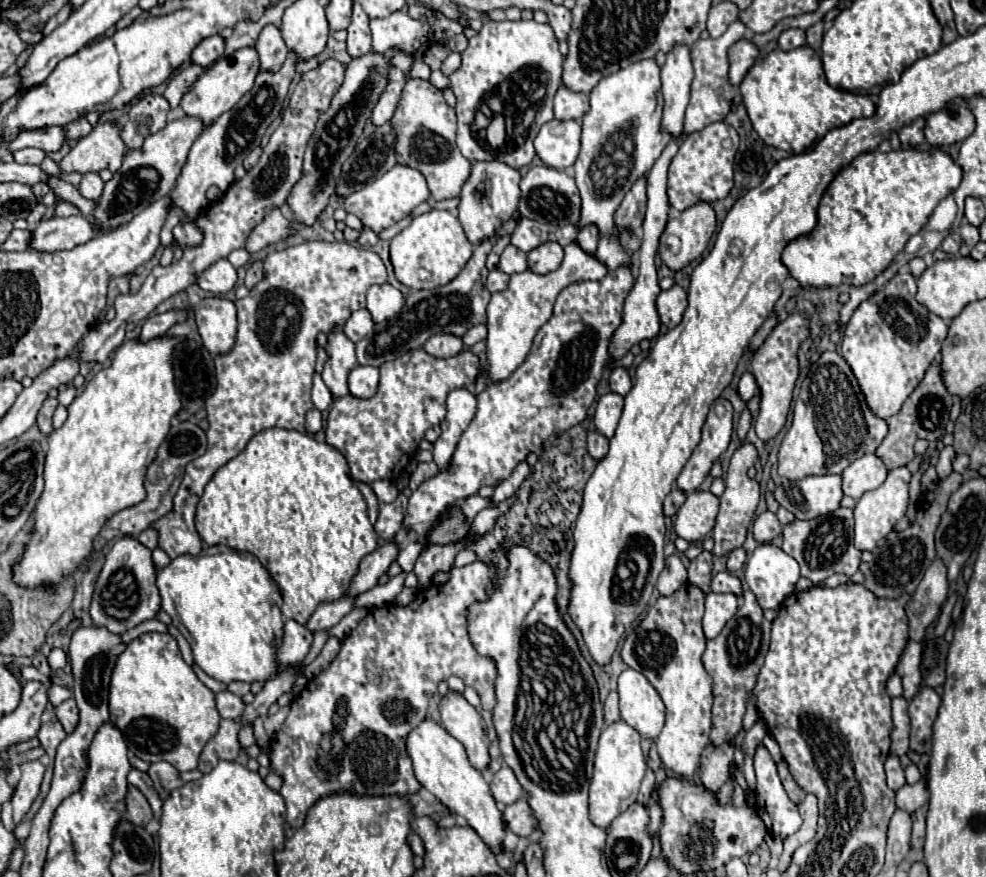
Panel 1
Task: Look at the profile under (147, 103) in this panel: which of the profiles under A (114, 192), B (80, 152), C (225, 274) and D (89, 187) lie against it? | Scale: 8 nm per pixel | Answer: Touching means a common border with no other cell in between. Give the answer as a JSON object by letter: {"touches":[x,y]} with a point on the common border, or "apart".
{"A":{"touches":[147,137]},"B":{"touches":[122,140]},"C":"apart","D":"apart"}

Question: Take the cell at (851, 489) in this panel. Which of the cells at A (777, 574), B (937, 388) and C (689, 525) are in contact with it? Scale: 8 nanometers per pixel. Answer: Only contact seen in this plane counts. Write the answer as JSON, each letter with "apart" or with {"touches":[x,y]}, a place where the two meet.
{"A":"apart","B":{"touches":[882,462]},"C":"apart"}

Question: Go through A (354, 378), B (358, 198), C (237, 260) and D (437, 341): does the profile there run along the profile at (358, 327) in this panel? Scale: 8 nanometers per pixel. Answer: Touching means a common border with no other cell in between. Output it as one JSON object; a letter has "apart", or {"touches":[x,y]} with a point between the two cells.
{"A":"apart","B":"apart","C":"apart","D":"apart"}

